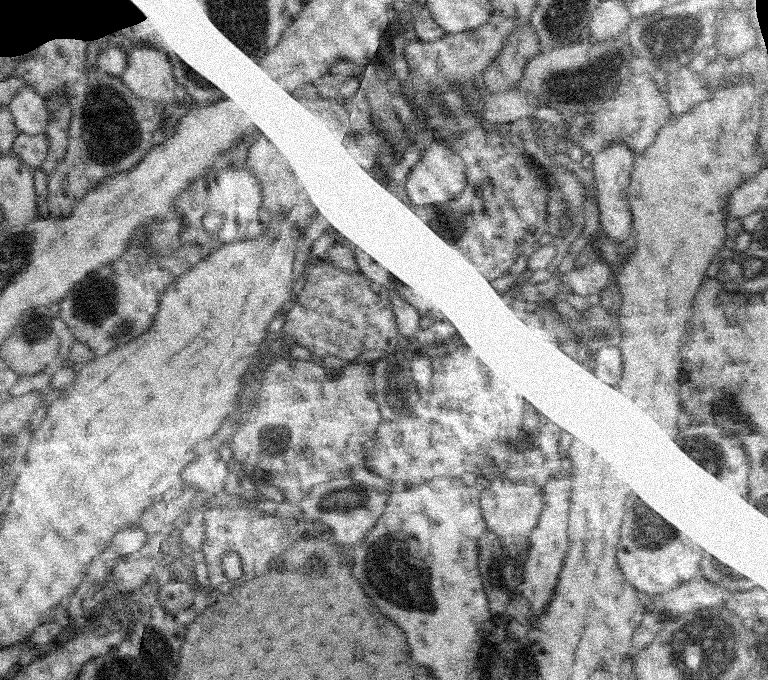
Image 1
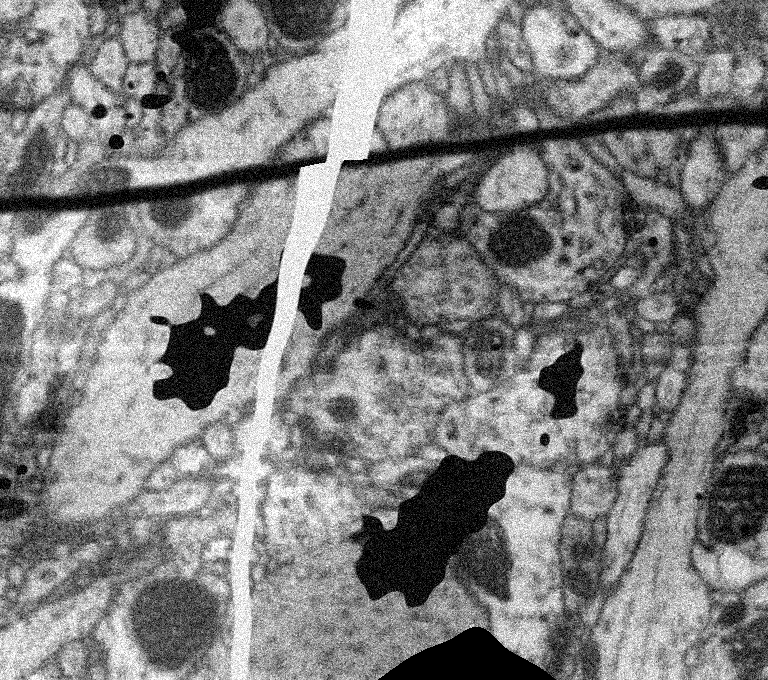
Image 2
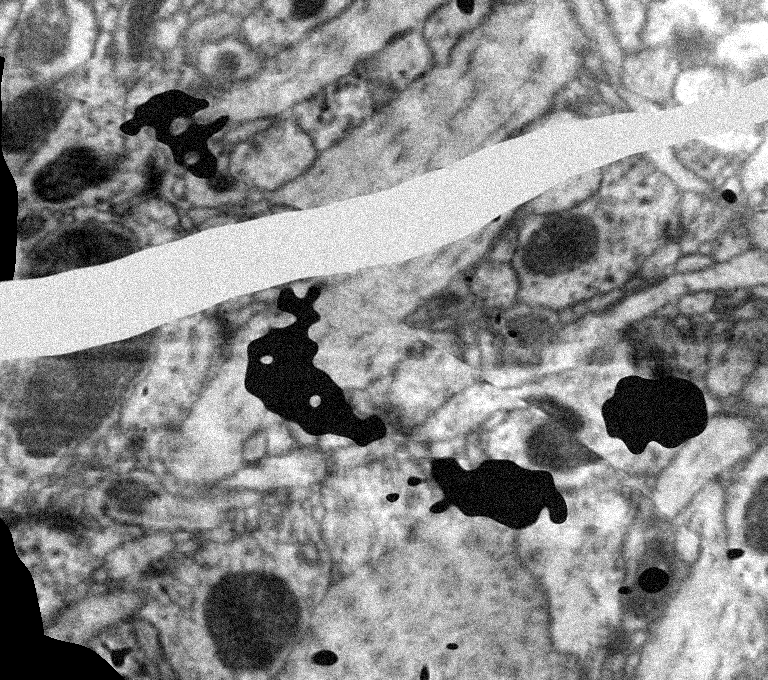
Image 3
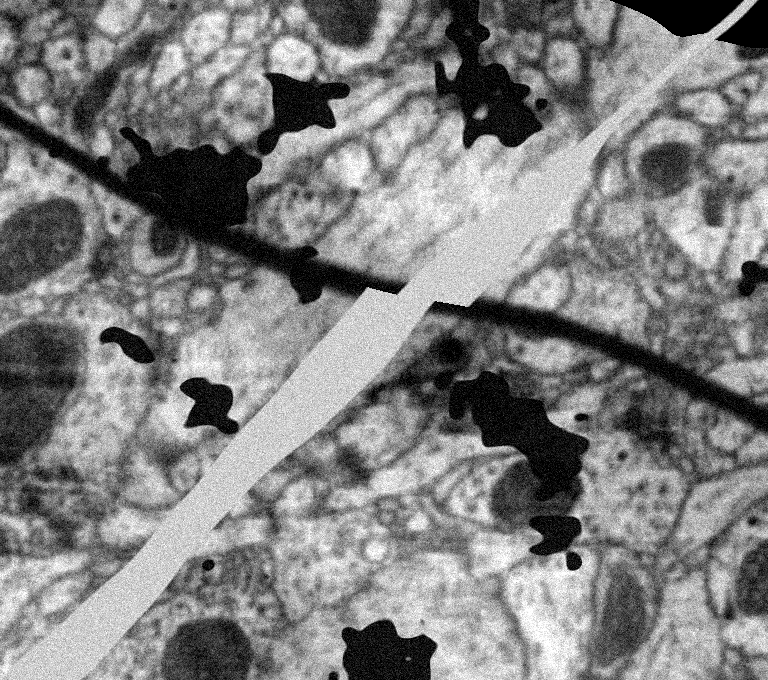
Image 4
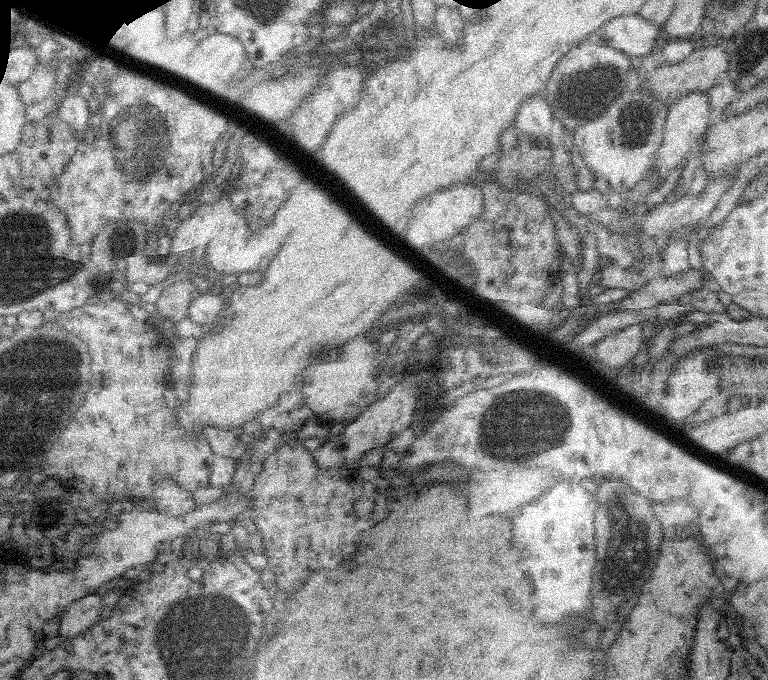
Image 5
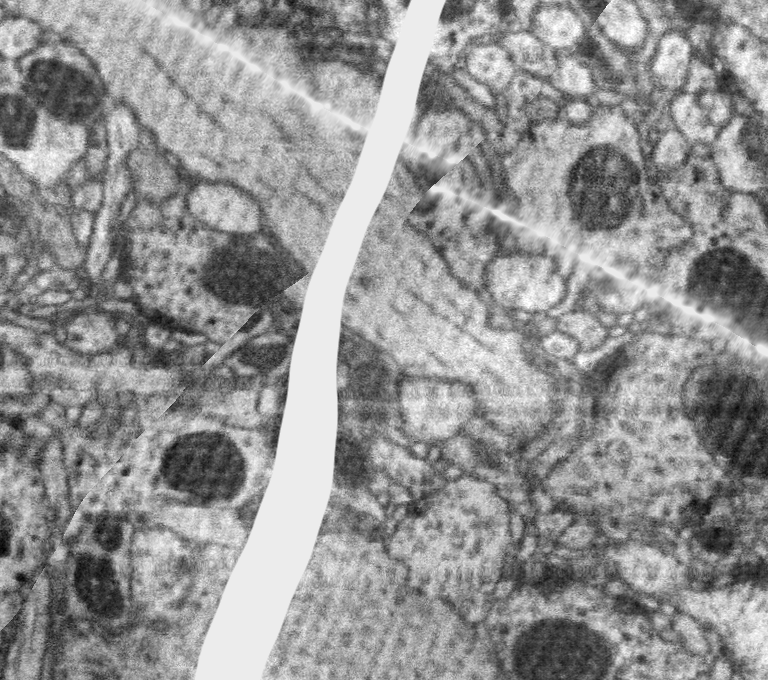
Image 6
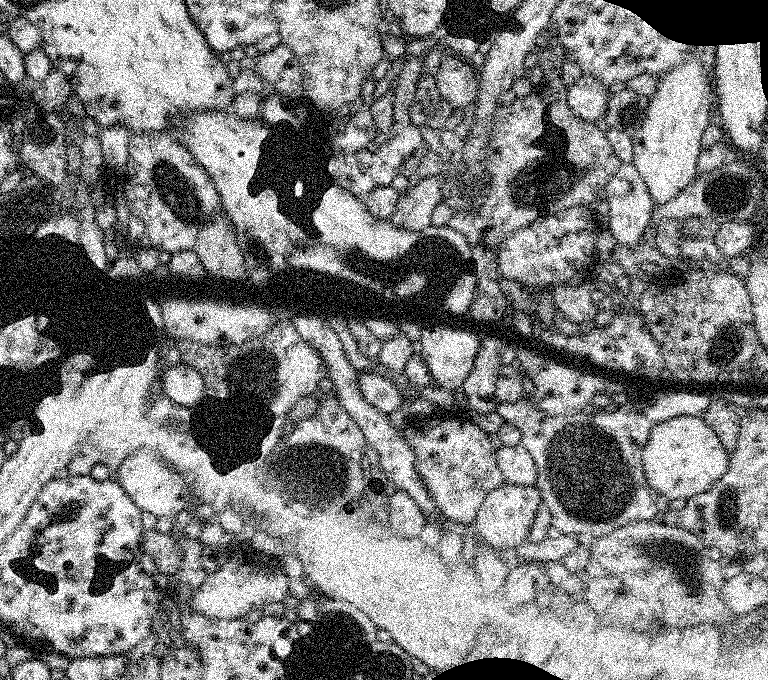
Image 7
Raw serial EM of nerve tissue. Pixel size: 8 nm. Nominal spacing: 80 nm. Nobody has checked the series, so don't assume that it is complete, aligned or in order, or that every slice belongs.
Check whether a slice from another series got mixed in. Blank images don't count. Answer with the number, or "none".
7

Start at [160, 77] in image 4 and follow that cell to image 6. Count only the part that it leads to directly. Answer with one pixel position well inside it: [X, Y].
[572, 78]

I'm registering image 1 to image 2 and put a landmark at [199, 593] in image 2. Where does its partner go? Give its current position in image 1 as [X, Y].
[156, 636]

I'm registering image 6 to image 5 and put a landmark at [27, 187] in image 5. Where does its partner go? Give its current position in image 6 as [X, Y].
[714, 224]

